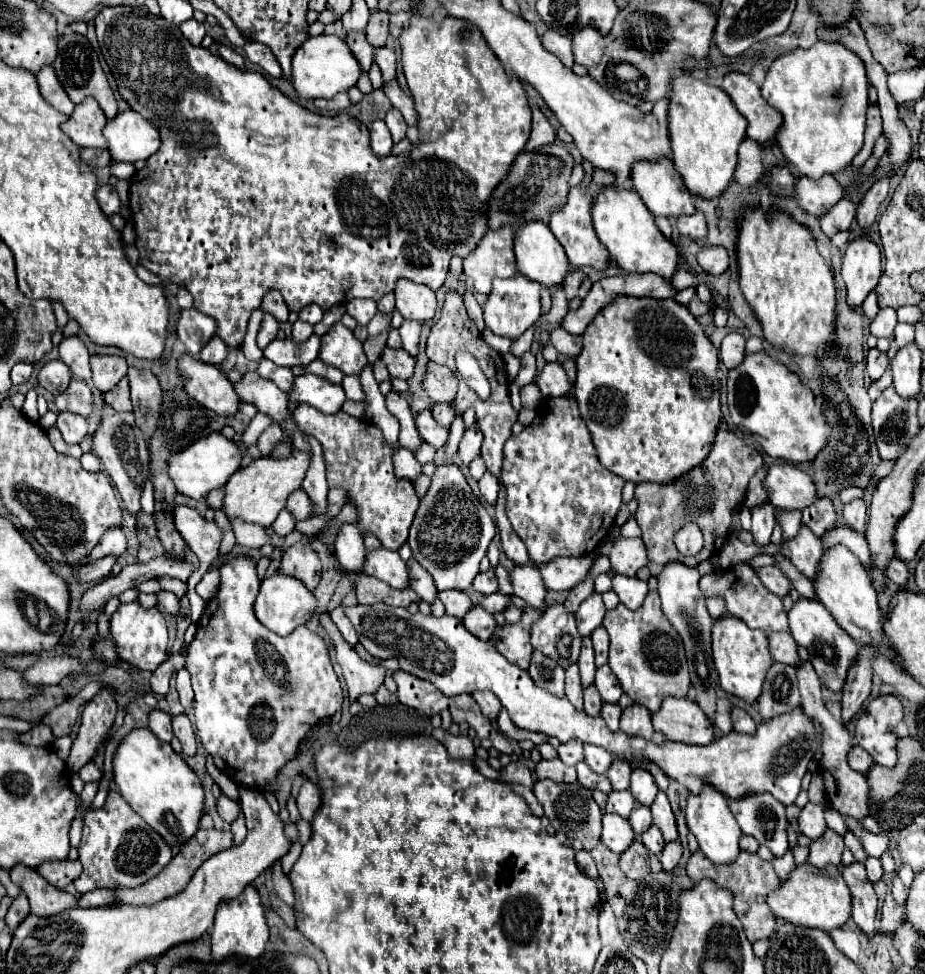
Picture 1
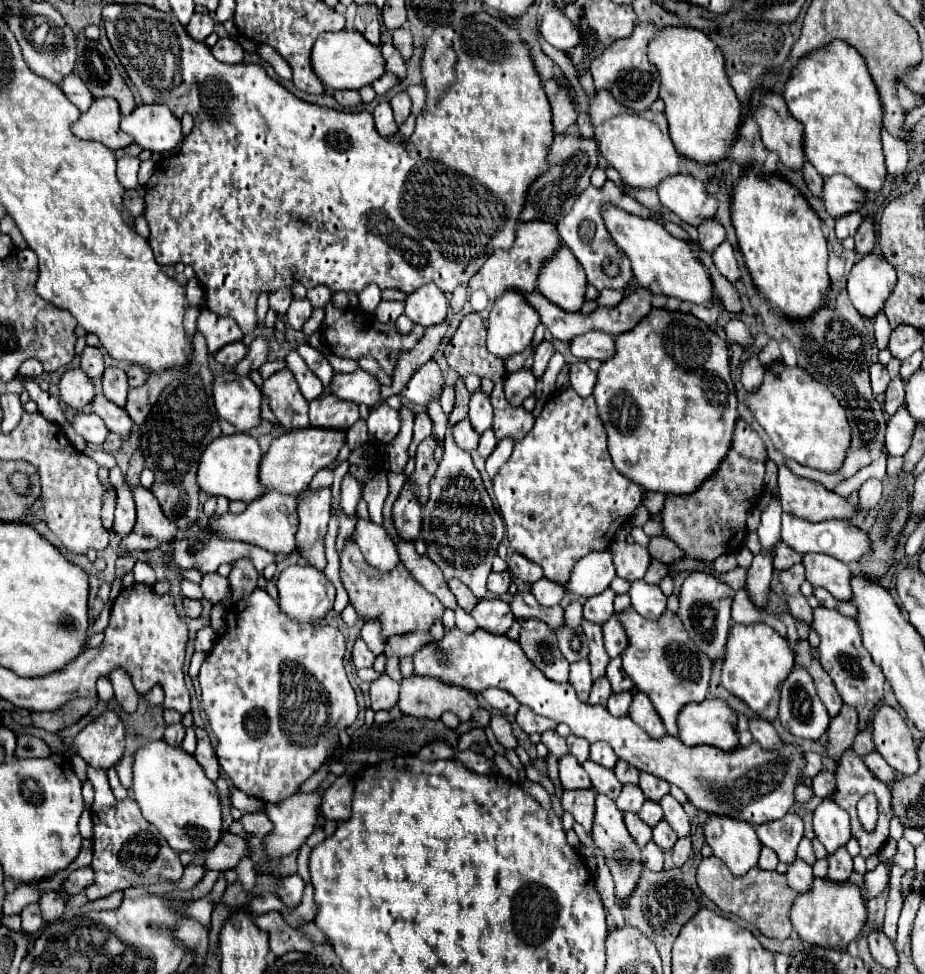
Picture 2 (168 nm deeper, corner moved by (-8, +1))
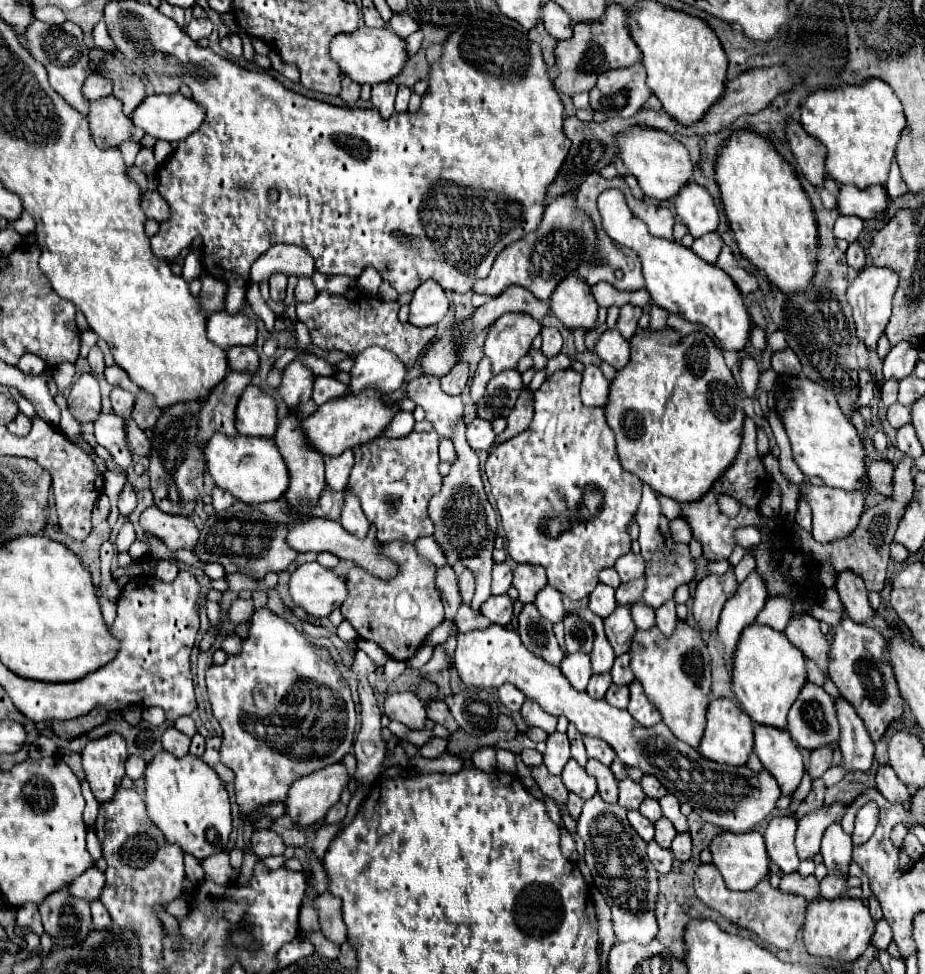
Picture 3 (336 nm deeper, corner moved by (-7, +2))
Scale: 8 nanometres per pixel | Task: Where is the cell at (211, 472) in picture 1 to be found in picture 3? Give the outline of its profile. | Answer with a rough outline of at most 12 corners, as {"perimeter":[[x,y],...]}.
{"perimeter":[[212,436],[204,450],[216,486],[270,502],[290,484],[268,438]]}

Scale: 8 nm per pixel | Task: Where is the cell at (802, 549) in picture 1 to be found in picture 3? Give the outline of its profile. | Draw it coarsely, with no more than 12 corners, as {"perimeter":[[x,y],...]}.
{"perimeter":[[854,572],[838,574],[846,616],[864,624],[874,616],[868,592]]}

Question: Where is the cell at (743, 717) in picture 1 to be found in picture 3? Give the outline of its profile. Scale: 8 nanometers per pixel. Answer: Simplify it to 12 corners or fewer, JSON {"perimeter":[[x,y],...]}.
{"perimeter":[[754,724],[754,752],[790,796],[804,776],[786,730]]}

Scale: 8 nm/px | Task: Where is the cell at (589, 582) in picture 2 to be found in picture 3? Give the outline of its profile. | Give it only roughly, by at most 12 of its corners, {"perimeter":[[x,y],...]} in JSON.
{"perimeter":[[614,568],[600,572],[600,582],[612,588],[620,586],[620,576]]}

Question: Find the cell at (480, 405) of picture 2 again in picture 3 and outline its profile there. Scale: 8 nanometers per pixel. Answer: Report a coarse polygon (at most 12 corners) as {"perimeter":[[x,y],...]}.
{"perimeter":[[482,358],[472,380],[470,396],[474,404],[486,396],[492,376],[488,358]]}

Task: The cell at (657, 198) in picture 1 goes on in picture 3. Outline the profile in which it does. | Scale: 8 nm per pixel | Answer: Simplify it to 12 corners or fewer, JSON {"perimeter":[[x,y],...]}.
{"perimeter":[[696,182],[674,198],[694,238],[718,228],[714,200]]}

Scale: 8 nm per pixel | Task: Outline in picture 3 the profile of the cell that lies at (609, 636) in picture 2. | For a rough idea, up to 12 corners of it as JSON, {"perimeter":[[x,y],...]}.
{"perimeter":[[630,604],[604,618],[604,630],[616,656],[628,652],[636,624]]}

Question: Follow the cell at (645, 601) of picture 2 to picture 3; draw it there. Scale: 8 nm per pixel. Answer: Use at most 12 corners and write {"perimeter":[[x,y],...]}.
{"perimeter":[[668,600],[656,610],[656,626],[670,638],[678,622],[676,604]]}

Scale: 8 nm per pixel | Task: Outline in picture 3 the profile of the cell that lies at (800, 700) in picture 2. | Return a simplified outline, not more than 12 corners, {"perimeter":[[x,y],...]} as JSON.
{"perimeter":[[802,688],[788,712],[800,748],[838,748],[836,706],[824,688]]}

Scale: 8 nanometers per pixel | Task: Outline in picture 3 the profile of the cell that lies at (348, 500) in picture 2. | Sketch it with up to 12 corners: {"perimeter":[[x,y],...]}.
{"perimeter":[[352,450],[324,456],[326,484],[342,492],[354,466]]}

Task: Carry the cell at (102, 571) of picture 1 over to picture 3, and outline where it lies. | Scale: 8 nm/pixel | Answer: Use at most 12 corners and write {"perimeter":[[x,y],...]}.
{"perimeter":[[152,506],[140,528],[170,550],[194,550],[200,530],[186,516]]}

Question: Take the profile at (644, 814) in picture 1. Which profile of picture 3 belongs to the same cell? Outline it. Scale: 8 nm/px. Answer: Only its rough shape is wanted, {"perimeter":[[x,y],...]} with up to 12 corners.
{"perimeter":[[644,798],[642,812],[650,822],[662,818],[660,804],[654,798]]}

